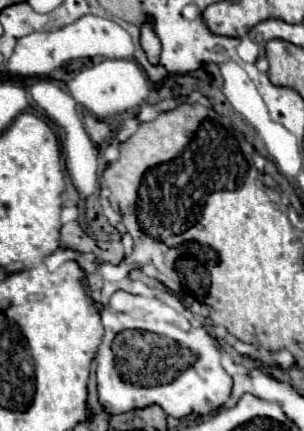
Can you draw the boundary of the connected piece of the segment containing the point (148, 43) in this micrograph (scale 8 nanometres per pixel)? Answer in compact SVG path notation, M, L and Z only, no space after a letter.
M148 21L144 27L142 27L140 47L144 49L144 53L146 53L148 61L150 61L152 65L156 65L156 63L158 63L158 57L160 57L160 41L158 41L156 33L152 31L152 25L150 25L150 21Z

